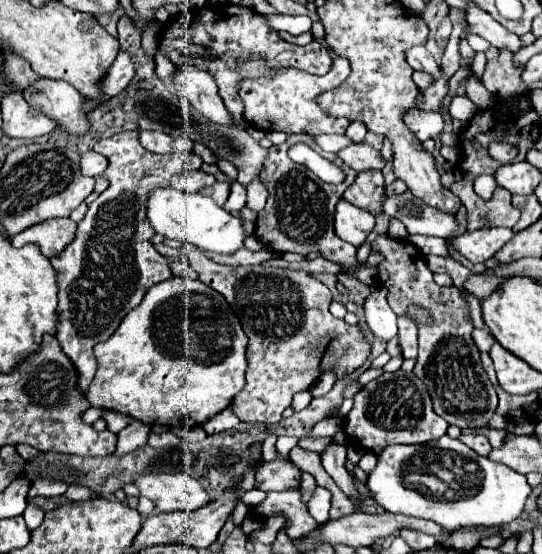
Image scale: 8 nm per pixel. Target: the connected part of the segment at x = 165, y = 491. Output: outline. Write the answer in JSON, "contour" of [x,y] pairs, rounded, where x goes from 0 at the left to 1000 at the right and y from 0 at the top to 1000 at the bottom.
{"contour":[[[264,852],[249,859],[249,877],[256,892],[279,899],[297,924],[352,924],[389,903],[375,877],[338,852]]]}

